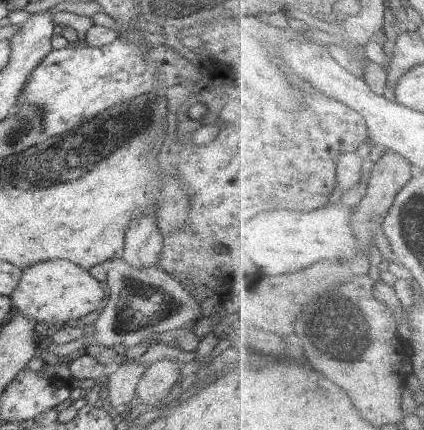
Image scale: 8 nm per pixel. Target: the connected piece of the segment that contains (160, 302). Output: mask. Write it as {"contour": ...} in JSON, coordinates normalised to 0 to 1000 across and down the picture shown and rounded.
{"contour":[[[283,595],[252,607],[245,616],[252,635],[245,660],[257,665],[262,705],[278,723],[267,733],[267,723],[243,721],[219,753],[224,758],[219,793],[208,788],[196,816],[212,798],[257,809],[276,807],[283,814],[300,812],[328,802],[368,774],[422,765],[432,751],[446,751],[474,733],[472,700],[436,674],[432,658],[375,621],[321,623]]]}

